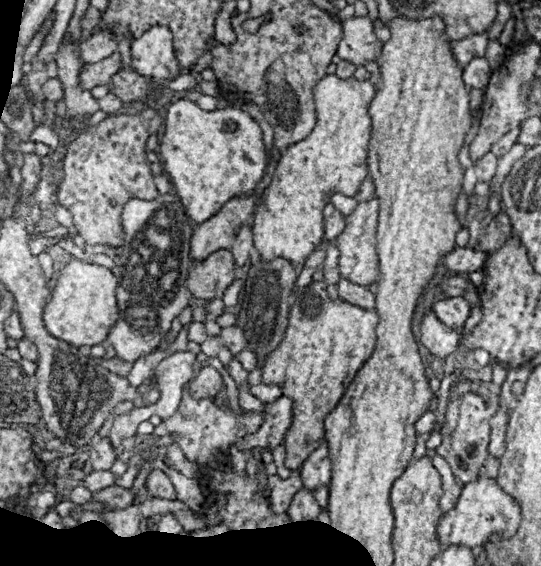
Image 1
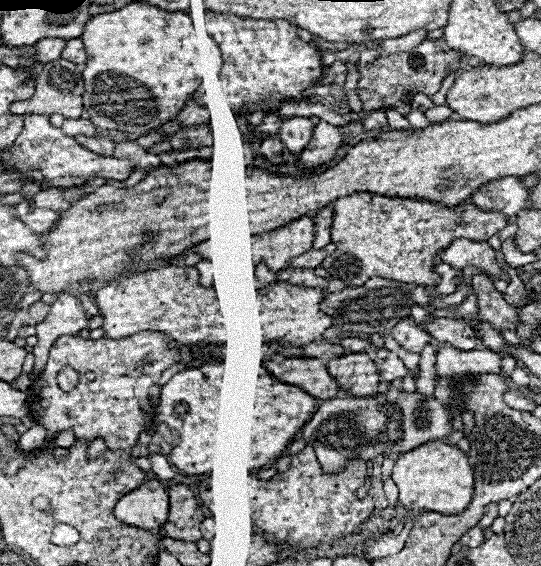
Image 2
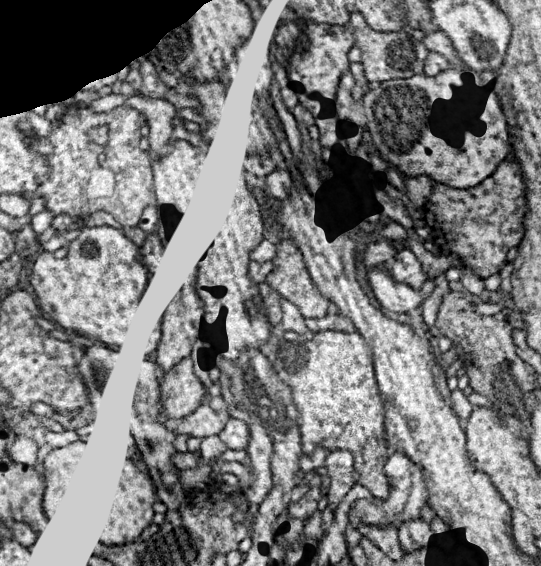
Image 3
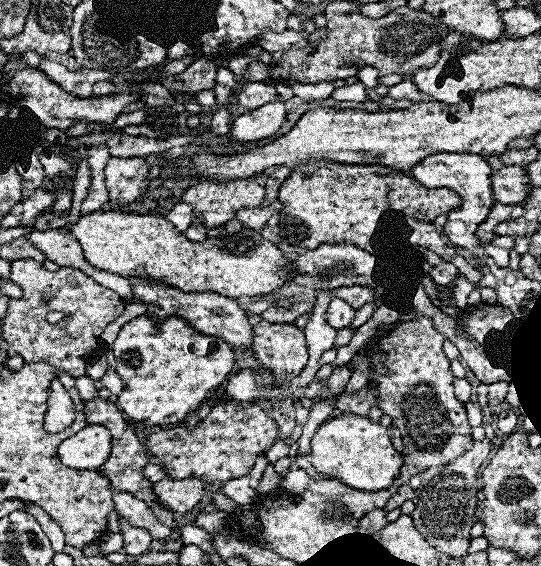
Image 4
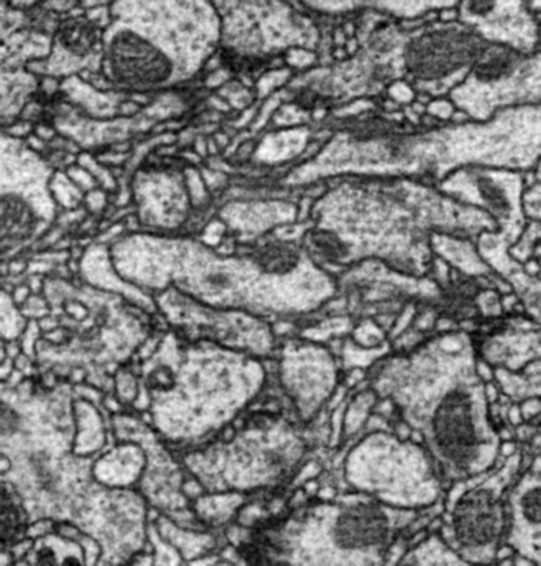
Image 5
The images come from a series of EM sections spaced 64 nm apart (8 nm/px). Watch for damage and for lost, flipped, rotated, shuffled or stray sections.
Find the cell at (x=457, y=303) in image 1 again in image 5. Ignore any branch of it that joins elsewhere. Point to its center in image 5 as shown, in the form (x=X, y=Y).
(x=290, y=115)

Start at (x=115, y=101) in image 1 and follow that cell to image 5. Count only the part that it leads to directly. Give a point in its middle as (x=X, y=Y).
(x=193, y=489)

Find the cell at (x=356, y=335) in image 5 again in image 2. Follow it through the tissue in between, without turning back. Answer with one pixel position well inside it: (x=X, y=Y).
(x=406, y=333)

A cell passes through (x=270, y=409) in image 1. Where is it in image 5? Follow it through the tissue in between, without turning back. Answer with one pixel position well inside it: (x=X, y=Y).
(x=461, y=254)

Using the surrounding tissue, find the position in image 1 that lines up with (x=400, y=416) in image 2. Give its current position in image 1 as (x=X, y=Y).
(x=150, y=298)

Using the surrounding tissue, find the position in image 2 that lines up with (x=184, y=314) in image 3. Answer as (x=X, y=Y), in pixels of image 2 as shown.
(x=282, y=358)

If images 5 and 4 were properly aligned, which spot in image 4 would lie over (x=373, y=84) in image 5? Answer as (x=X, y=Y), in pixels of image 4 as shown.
(x=344, y=68)

